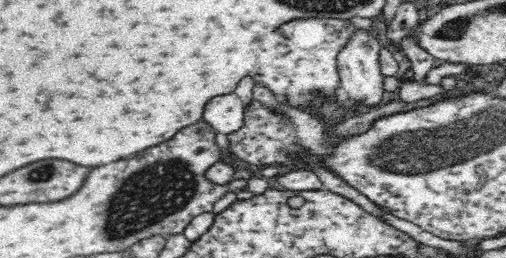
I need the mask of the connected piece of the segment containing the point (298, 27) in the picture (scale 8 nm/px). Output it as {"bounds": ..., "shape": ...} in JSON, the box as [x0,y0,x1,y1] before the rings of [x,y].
{"bounds":[249,18,354,107],"shape":[[[338,18],[290,20],[260,40],[258,64],[252,68],[249,76],[257,84],[267,86],[292,107],[310,105],[314,92],[323,92],[324,97],[332,97],[340,86],[337,55],[351,38],[354,28],[352,21]]]}

